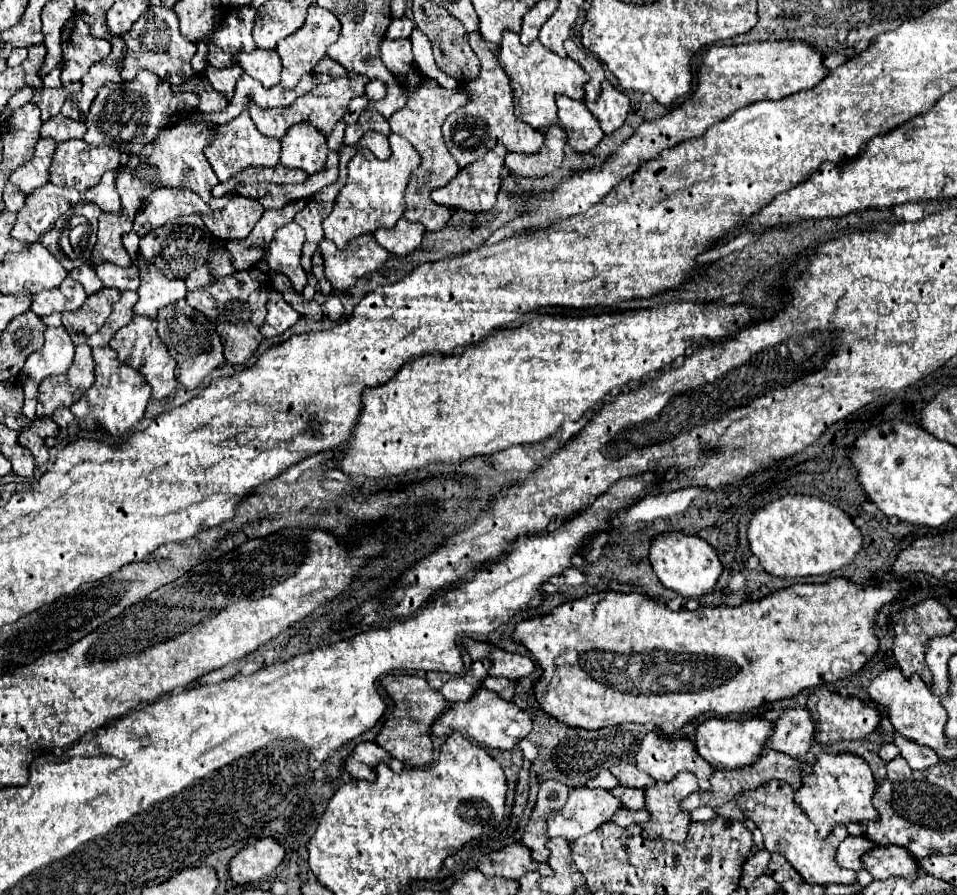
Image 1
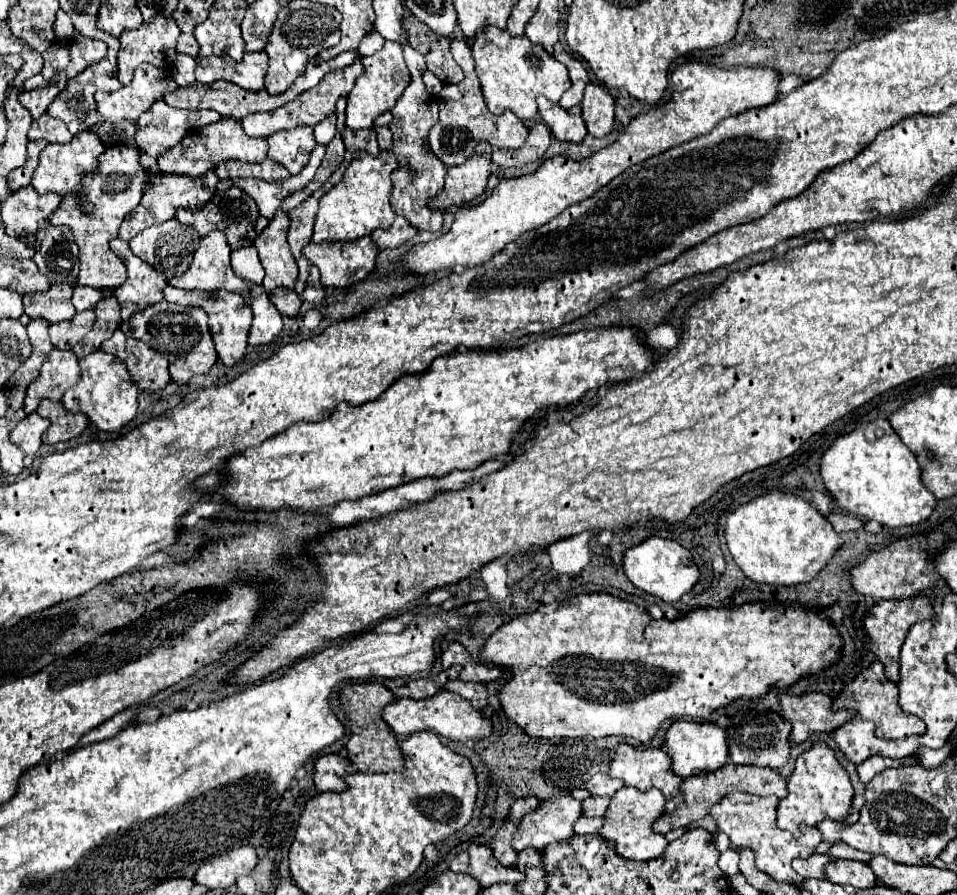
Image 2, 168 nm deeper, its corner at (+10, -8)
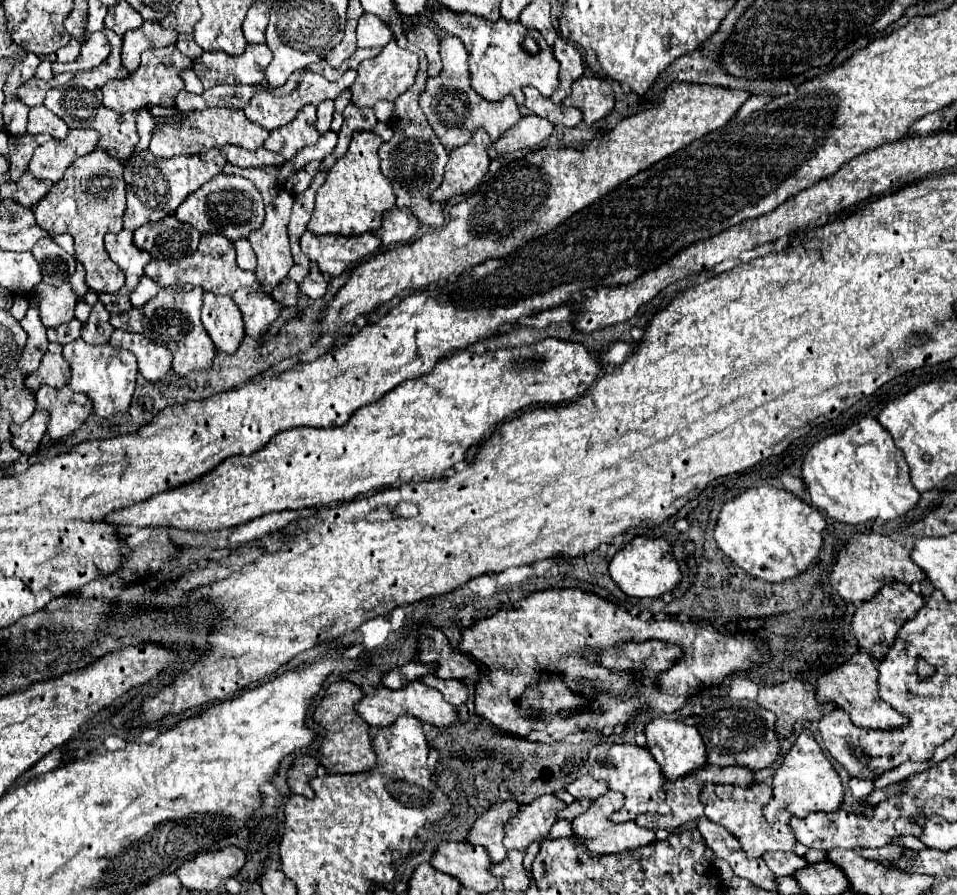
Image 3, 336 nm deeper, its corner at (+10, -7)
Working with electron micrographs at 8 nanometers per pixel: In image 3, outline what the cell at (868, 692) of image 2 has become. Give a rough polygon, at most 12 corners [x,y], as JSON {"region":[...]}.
{"region":[[870,655],[818,679],[818,701],[856,727],[890,731],[908,719],[878,693]]}

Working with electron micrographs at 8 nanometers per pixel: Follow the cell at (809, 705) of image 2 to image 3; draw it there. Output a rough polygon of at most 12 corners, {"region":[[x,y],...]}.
{"region":[[798,679],[762,687],[780,739],[798,721],[820,721],[816,687]]}

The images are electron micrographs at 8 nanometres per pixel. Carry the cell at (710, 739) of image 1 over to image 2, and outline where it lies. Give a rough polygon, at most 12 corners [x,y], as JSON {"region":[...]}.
{"region":[[674,722],[664,750],[680,778],[728,762],[722,728]]}

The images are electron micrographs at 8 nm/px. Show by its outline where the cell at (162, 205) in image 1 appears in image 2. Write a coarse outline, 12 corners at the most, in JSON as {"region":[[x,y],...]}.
{"region":[[154,174],[140,204],[124,218],[122,240],[206,204],[218,176]]}

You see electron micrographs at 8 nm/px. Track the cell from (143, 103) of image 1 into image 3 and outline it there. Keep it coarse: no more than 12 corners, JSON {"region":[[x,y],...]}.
{"region":[[176,47],[148,49],[136,73],[102,87],[116,113],[174,107],[192,67]]}

